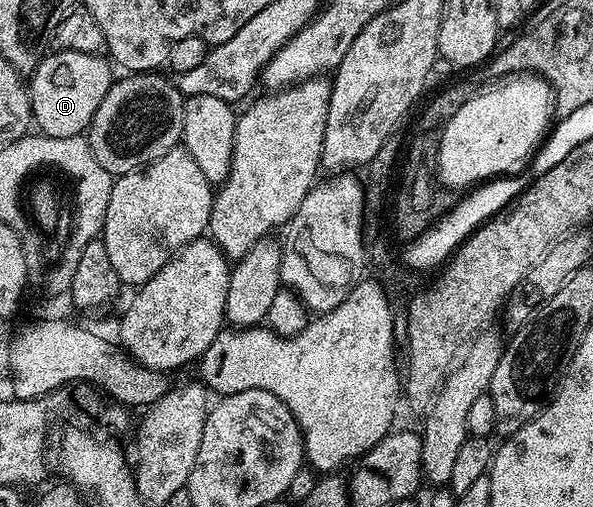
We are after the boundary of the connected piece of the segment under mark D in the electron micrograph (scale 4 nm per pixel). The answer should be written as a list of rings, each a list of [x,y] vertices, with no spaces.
[[[71,50],[47,53],[28,78],[33,125],[49,138],[76,138],[85,135],[90,129],[90,121],[96,116],[96,108],[100,108],[100,100],[104,100],[110,87],[110,70],[112,71],[111,63],[96,54]]]

